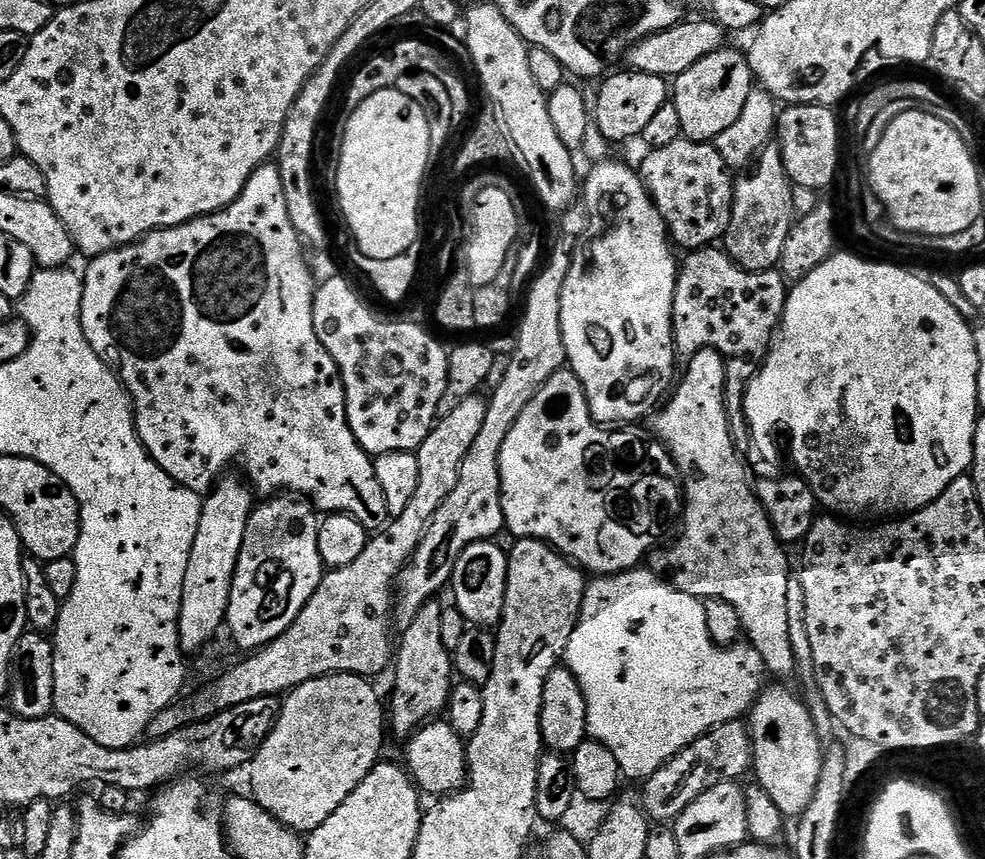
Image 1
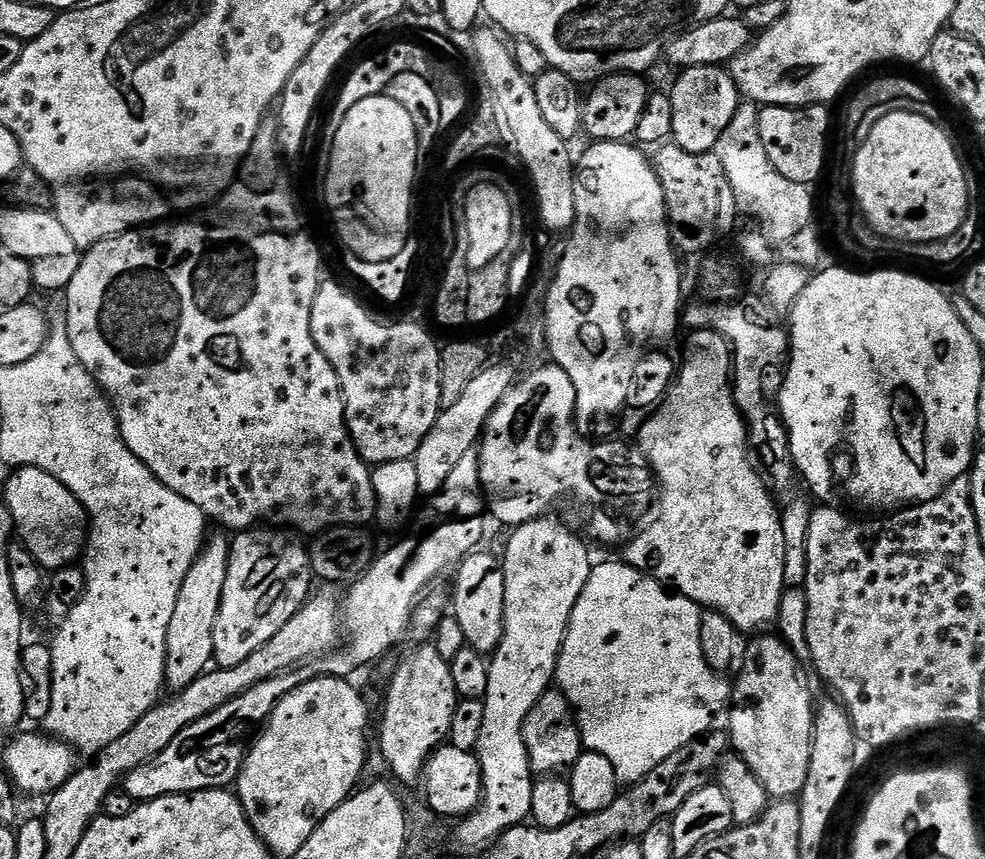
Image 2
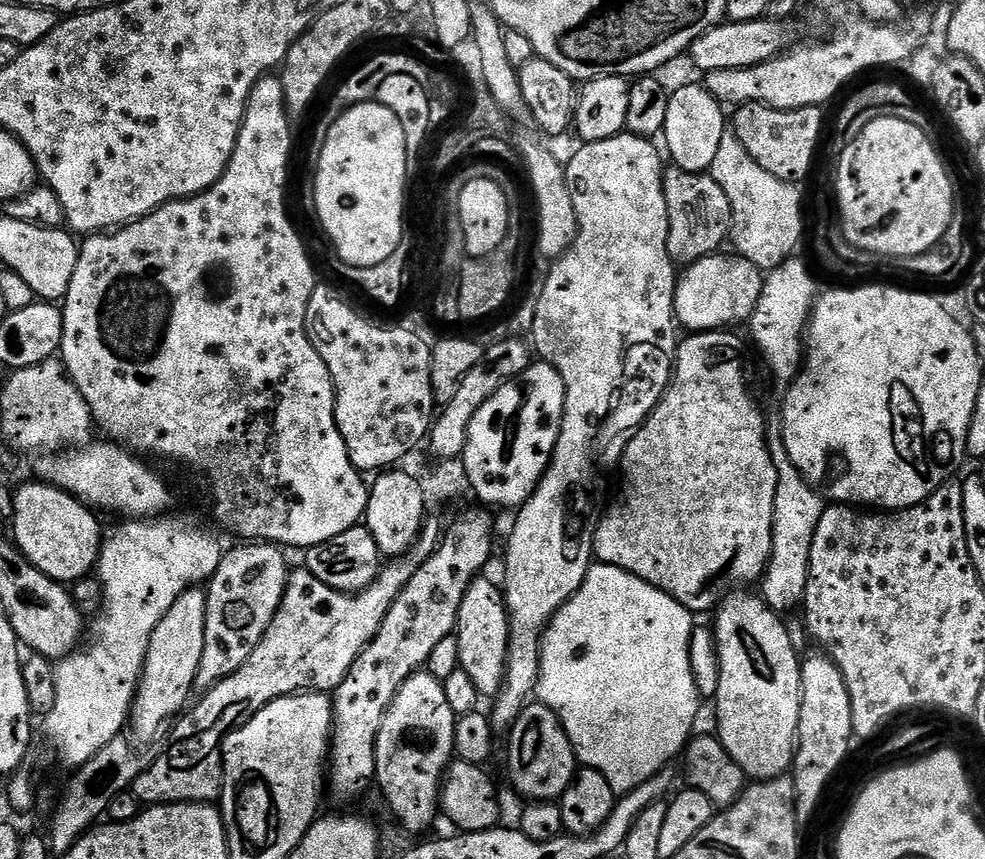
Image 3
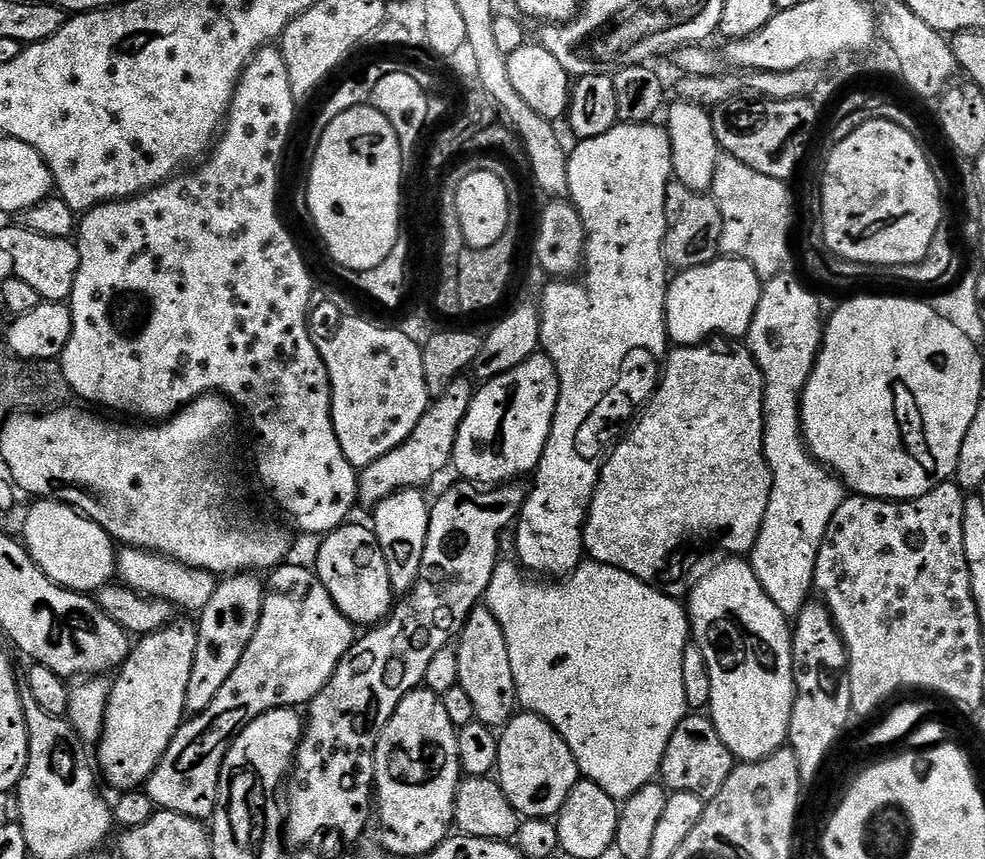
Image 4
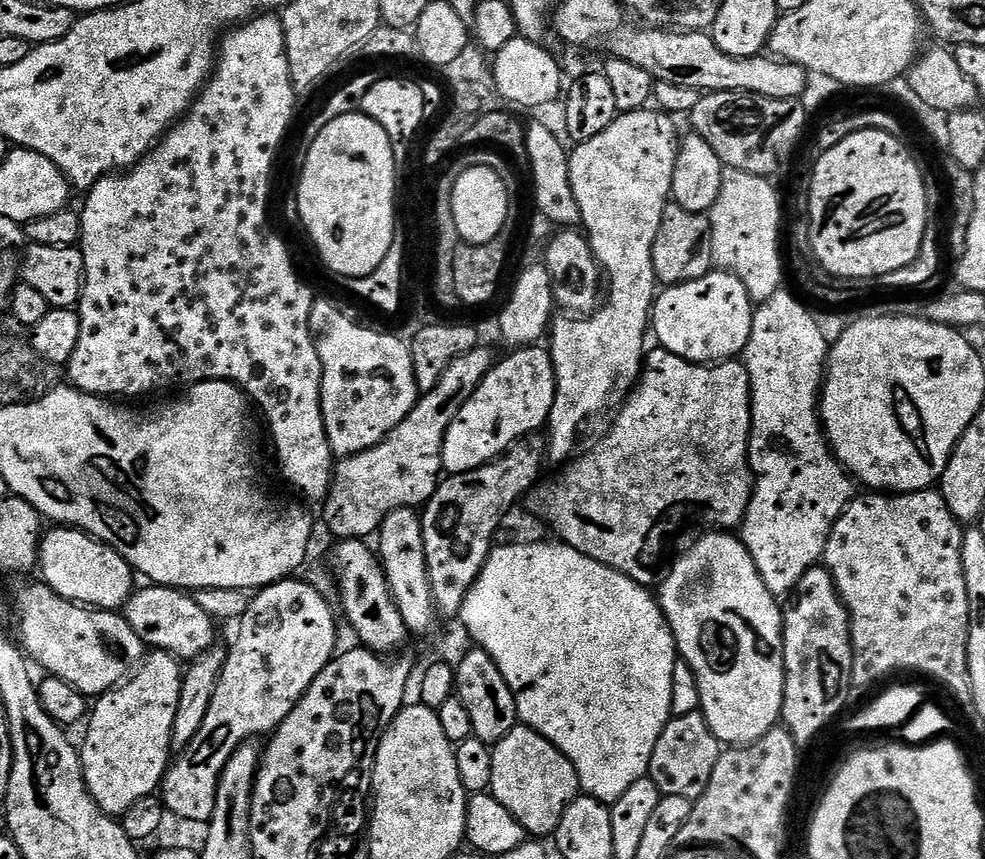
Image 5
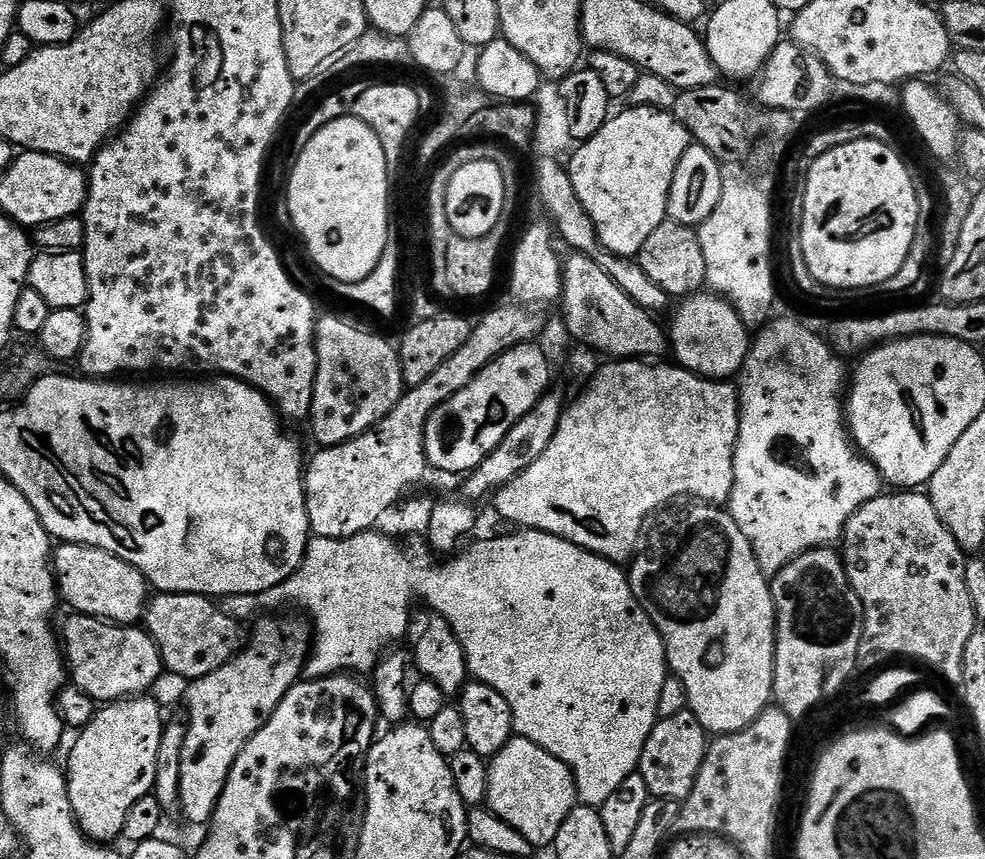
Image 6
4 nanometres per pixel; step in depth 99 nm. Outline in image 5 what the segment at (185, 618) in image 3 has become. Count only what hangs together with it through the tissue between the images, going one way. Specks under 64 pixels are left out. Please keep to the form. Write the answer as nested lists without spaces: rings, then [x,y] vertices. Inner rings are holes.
[[[152,650],[129,675],[91,705],[88,733],[79,745],[85,784],[94,802],[106,815],[123,816],[138,798],[153,795],[163,785],[170,767],[174,714],[182,690],[181,661],[169,652]]]

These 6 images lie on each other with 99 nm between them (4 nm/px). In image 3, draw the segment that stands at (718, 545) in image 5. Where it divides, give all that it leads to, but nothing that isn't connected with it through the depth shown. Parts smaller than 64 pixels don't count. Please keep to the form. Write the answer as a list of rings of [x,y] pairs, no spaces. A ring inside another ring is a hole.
[[[733,590],[720,601],[715,609],[716,624],[714,631],[716,634],[716,645],[718,646],[718,662],[720,663],[720,677],[718,678],[718,694],[714,698],[716,704],[716,724],[720,727],[718,739],[722,746],[734,758],[734,762],[742,768],[745,775],[753,781],[773,780],[775,776],[783,776],[793,767],[796,754],[796,735],[798,734],[798,722],[800,721],[800,665],[801,657],[796,657],[796,644],[792,641],[792,636],[788,633],[788,628],[783,624],[781,613],[773,610],[769,604],[765,604],[759,595],[751,596],[748,590]]]

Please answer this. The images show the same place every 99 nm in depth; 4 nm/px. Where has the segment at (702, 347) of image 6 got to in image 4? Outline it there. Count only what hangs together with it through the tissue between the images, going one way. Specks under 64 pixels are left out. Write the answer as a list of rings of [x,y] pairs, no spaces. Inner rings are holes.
[[[717,258],[709,264],[694,266],[677,271],[671,277],[666,294],[666,326],[668,338],[673,345],[691,346],[702,344],[713,338],[744,338],[750,330],[750,322],[754,322],[754,310],[758,310],[762,277],[756,273],[754,266],[745,260]]]

